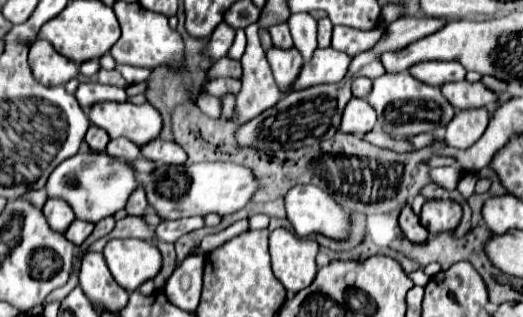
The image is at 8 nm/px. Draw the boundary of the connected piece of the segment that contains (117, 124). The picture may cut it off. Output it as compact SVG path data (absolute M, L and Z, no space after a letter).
M94 104L90 120L104 128L110 138L128 138L138 146L146 146L162 132L162 116L152 104Z

